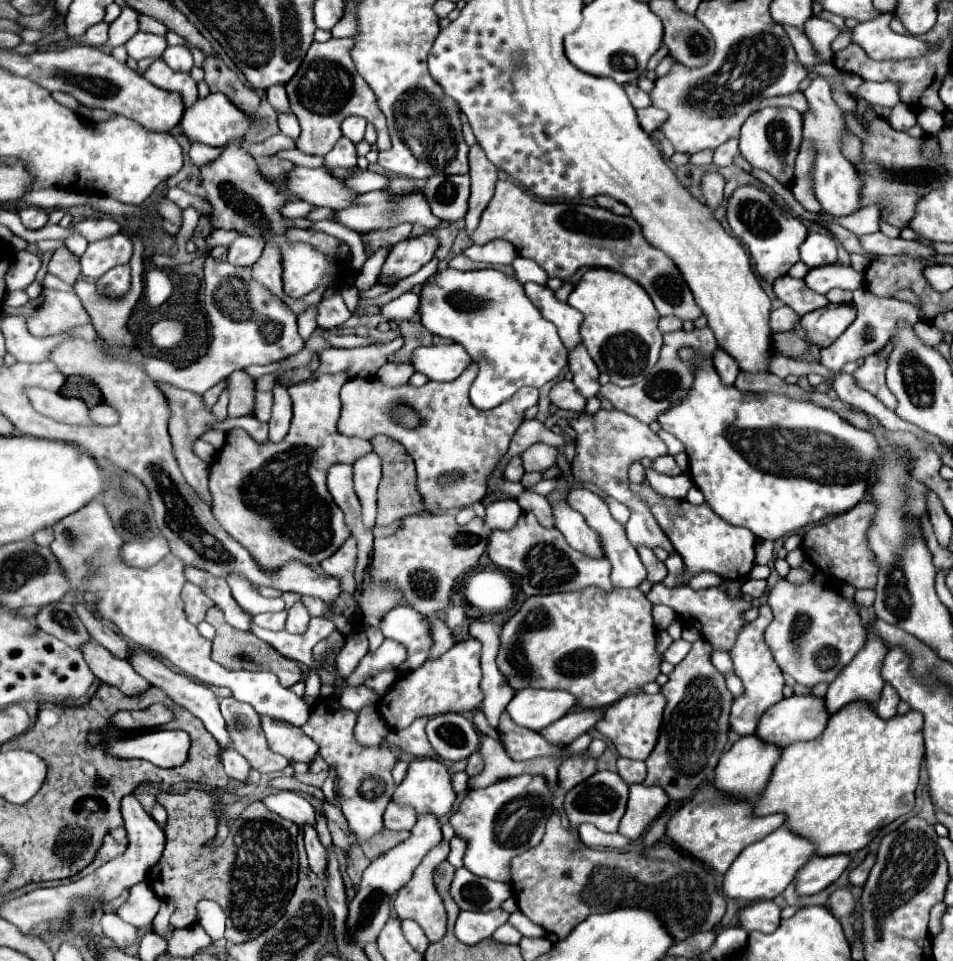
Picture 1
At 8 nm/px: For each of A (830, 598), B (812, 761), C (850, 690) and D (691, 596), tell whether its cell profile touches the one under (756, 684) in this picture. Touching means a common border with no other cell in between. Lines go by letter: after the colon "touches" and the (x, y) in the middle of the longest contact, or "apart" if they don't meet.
A: touches (767, 643)
B: apart
C: apart
D: touches (737, 637)

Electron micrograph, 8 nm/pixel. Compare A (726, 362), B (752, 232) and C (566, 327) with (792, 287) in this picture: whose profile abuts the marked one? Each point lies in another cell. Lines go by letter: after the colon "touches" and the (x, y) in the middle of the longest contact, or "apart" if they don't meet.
A: apart
B: touches (779, 277)
C: apart

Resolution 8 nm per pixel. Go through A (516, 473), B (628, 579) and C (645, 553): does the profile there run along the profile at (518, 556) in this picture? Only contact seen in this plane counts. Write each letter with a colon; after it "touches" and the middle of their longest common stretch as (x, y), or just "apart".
A: apart
B: touches (610, 570)
C: apart

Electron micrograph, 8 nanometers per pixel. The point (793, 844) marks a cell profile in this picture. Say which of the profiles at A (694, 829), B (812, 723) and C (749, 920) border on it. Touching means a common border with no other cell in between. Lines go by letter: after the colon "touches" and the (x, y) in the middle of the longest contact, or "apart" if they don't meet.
A: touches (750, 845)
B: apart
C: touches (759, 900)

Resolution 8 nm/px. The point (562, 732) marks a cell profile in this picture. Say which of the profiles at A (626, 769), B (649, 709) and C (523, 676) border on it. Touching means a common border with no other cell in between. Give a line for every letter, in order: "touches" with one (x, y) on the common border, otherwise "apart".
A: apart
B: touches (600, 719)
C: touches (591, 708)

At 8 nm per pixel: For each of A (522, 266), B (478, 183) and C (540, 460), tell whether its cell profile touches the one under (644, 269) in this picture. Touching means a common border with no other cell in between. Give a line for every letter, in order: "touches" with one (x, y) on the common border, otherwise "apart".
A: touches (536, 262)
B: touches (485, 208)
C: apart

